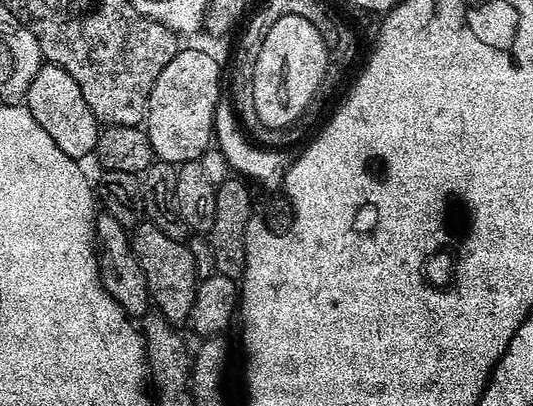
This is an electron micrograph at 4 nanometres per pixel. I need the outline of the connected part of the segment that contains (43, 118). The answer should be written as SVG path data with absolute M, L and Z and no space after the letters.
M43 63L39 67L28 87L24 104L32 119L36 119L36 123L40 123L44 131L48 131L52 143L56 143L56 147L60 147L64 155L83 159L82 157L89 158L93 154L100 132L100 122L88 107L88 103L84 103L84 95L80 95L76 79L72 79L72 75L68 75L62 65Z

